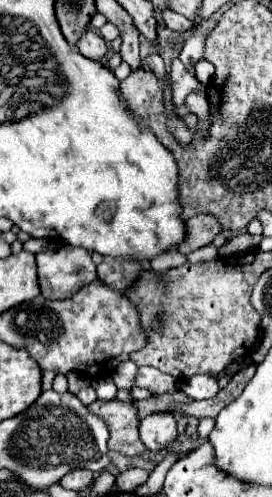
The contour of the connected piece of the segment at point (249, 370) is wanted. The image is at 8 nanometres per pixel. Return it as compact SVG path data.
M252 363L252 365L244 367L244 369L240 369L240 371L232 377L232 381L228 383L228 387L226 387L226 389L220 389L216 397L204 399L204 401L182 403L182 405L172 407L172 411L176 409L176 411L182 411L184 415L194 415L194 417L198 417L198 419L200 419L200 417L216 417L230 401L234 401L234 399L242 393L242 389L246 387L246 383L254 377L254 371L256 371L256 365Z

